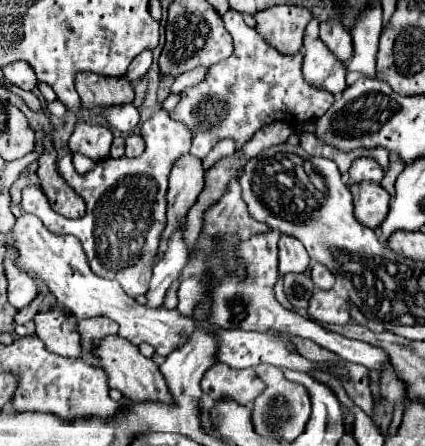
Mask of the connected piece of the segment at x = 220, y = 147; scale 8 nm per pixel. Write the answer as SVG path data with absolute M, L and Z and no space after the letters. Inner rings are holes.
M222 140L222 142L218 142L218 144L212 148L212 152L202 160L204 172L208 172L218 160L222 160L222 158L226 158L226 156L232 156L232 154L234 154L234 142L232 142L232 140Z

